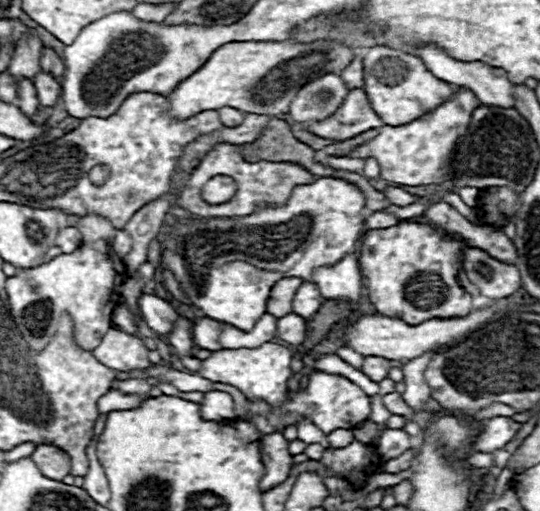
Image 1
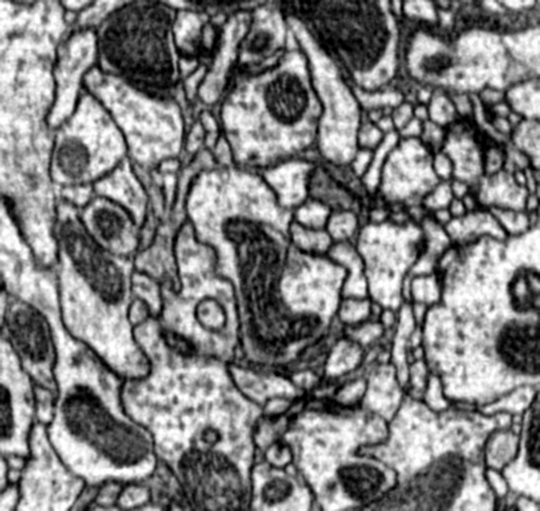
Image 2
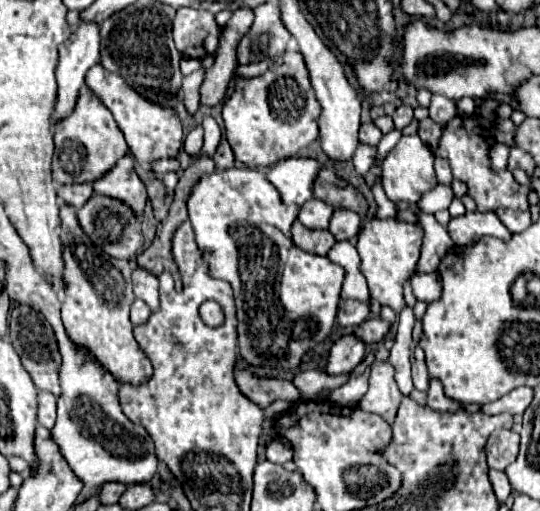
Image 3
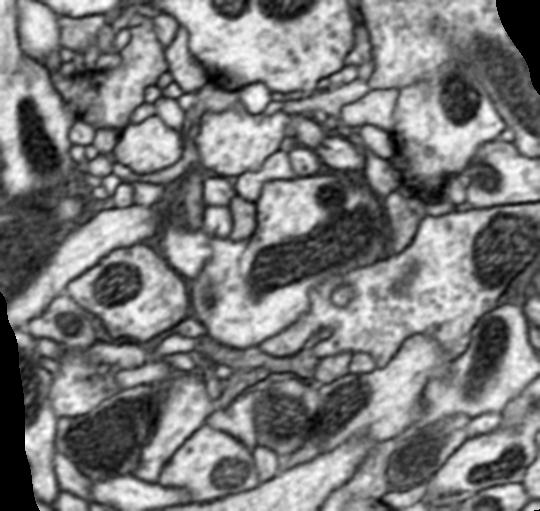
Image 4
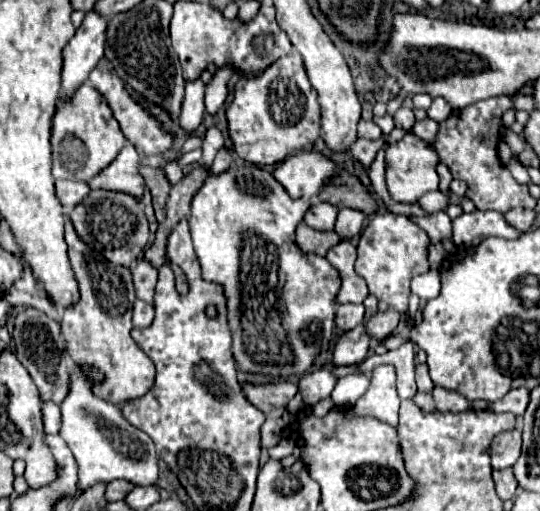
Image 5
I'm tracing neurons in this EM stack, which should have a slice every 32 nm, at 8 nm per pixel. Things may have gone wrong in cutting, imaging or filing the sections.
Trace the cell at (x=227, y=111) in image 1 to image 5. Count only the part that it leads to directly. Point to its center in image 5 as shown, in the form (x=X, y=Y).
(x=143, y=312)

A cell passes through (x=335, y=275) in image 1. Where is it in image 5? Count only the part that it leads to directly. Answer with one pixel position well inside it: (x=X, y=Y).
(x=302, y=175)

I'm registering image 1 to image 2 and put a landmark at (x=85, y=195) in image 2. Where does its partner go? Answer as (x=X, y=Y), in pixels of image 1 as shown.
(x=352, y=79)

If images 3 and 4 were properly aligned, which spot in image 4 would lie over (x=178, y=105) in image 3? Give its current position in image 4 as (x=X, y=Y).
(x=152, y=386)

